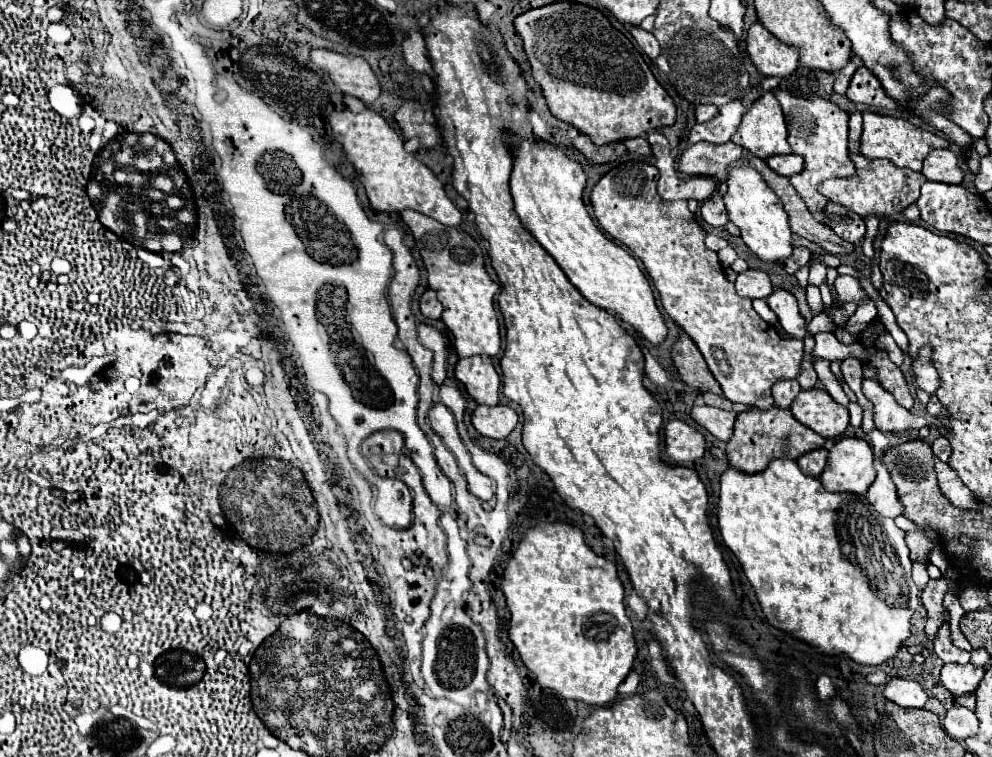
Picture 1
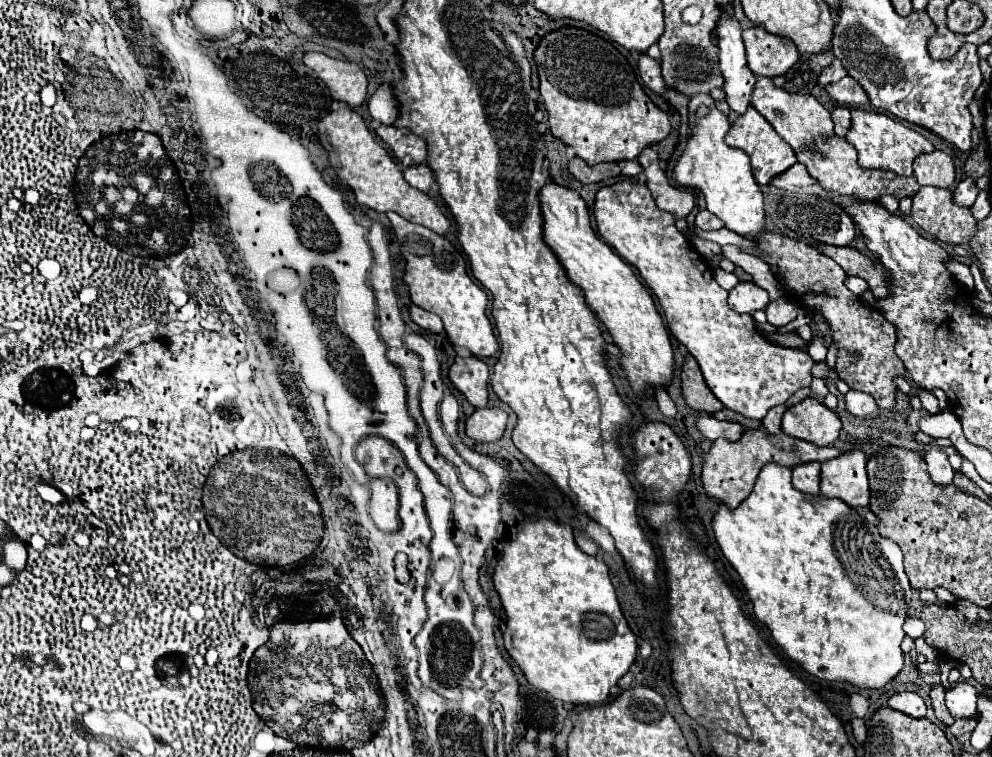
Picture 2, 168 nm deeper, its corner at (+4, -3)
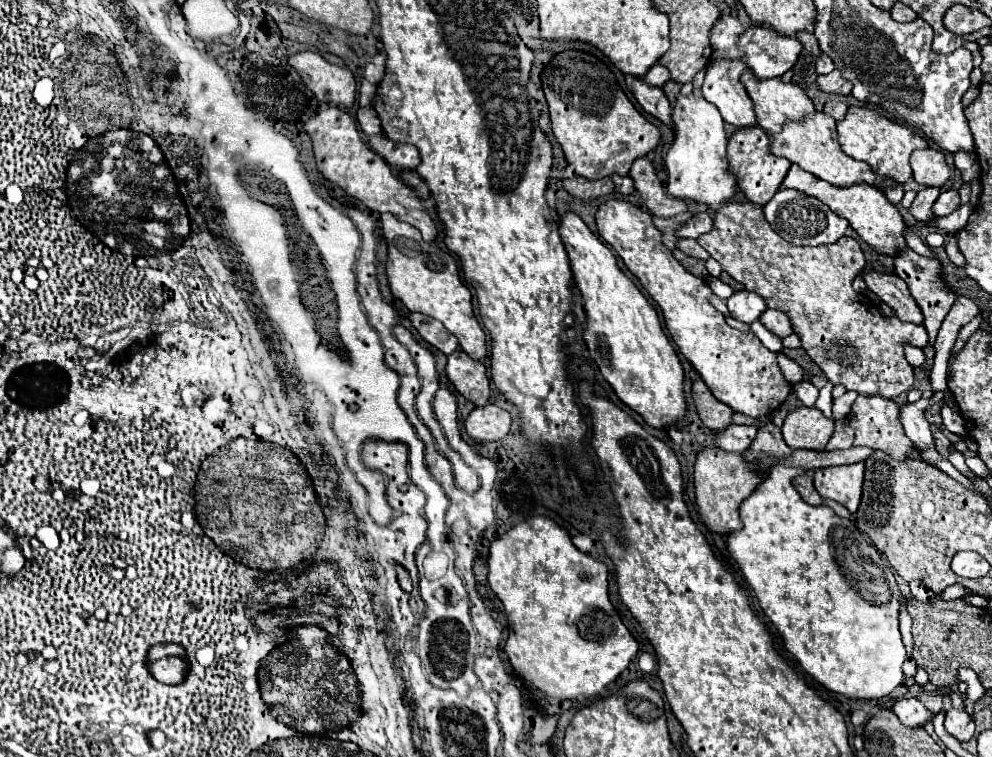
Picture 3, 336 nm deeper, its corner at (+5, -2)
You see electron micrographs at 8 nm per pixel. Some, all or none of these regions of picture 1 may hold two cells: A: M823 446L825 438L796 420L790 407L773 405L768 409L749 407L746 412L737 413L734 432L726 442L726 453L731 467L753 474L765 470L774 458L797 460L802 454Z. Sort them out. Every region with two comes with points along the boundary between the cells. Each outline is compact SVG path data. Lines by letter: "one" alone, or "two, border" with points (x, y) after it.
A: one

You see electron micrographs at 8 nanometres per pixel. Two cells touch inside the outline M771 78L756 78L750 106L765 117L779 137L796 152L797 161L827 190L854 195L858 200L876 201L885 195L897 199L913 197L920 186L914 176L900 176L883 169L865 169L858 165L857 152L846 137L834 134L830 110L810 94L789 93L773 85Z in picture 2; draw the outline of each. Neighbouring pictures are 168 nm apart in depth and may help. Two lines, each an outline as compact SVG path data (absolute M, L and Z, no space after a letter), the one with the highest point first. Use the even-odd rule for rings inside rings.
M756 78L750 106L756 109L759 116L765 117L779 137L788 143L793 151L812 146L815 137L831 137L834 135L834 123L830 110L810 94L789 93L785 88L773 85L771 78Z
M836 134L831 137L815 137L810 148L796 152L797 161L803 163L807 172L827 190L841 195L854 195L858 200L876 201L885 195L893 195L897 199L913 197L920 186L914 176L900 176L898 173L883 169L865 169L858 165L857 152L846 137Z

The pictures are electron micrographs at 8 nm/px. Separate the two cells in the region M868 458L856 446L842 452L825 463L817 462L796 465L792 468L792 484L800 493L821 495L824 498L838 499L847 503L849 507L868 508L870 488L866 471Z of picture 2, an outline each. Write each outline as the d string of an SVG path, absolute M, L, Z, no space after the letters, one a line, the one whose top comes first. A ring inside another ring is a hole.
M856 446L821 464L820 495L838 499L849 507L868 508L870 488L866 471L868 458Z
M817 462L796 465L792 468L792 484L800 493L820 494L821 464Z

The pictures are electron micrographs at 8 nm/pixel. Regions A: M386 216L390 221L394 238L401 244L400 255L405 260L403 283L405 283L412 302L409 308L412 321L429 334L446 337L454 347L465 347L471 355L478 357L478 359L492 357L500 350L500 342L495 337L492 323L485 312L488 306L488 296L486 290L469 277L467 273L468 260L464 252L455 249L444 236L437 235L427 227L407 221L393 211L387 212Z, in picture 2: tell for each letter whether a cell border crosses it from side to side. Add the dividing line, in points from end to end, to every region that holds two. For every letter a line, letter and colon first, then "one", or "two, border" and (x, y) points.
A: two, border (412, 304), (416, 304), (435, 314), (442, 322), (446, 336)

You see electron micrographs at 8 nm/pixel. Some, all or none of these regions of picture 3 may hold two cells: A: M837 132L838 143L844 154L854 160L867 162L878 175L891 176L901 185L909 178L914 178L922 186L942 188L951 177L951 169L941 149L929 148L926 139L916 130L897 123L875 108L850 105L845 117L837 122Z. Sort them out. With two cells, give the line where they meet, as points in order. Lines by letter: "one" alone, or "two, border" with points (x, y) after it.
A: two, border (928, 148), (917, 148), (909, 156), (913, 177)

